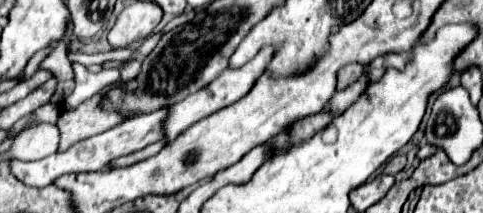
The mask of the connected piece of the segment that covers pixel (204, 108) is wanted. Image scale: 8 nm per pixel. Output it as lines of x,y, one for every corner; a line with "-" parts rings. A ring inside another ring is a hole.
263,48
263,50
261,50
251,62
247,62
245,66
235,68
235,70
227,68
227,70
225,70
221,76
217,76
217,80
213,80
209,86
205,86
205,88
189,94
185,100
169,106
167,116
165,116
165,120
163,120
163,138
165,138
165,142
175,140
183,130
187,130
187,128
193,126
195,122
207,118
209,114
213,114
213,112
225,108
225,106
241,100
241,98
253,88
253,84
257,82
257,78
265,72
265,66
267,66
267,62
271,60
271,56
273,56
273,48

